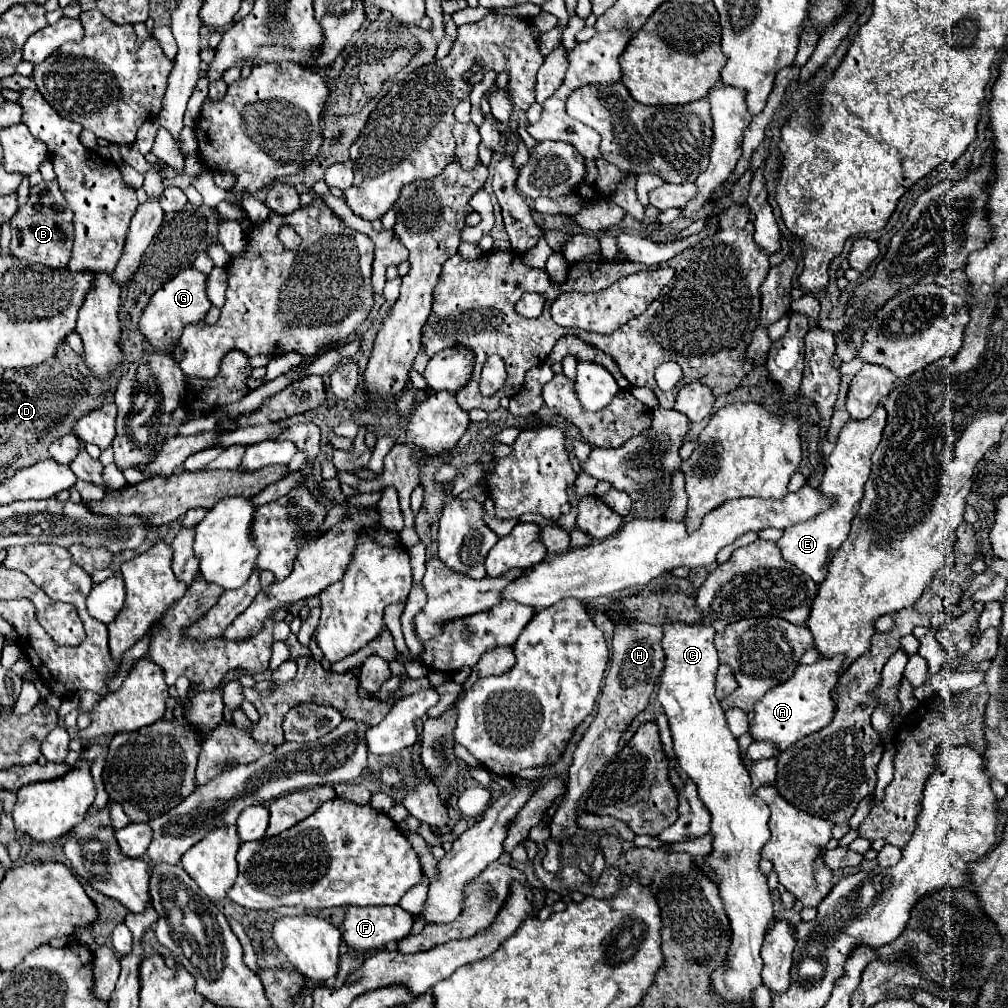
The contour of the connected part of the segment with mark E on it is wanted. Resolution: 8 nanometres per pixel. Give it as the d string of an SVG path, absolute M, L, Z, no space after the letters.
M882 404L874 410L874 414L870 418L848 420L846 422L846 426L838 434L838 440L836 440L836 446L834 446L832 454L824 460L826 474L824 474L824 480L820 484L820 490L826 496L834 496L834 504L826 512L822 512L822 514L818 514L818 516L814 516L806 522L798 522L798 524L786 528L784 536L778 540L778 546L782 550L784 560L798 566L816 584L820 584L826 578L828 564L830 564L834 552L848 538L850 522L852 522L852 518L856 516L856 512L860 508L860 500L862 500L862 494L864 494L864 484L870 476L870 466L872 466L870 456L872 456L872 452L876 450L876 446L880 442L884 426L886 426L886 410L884 410Z

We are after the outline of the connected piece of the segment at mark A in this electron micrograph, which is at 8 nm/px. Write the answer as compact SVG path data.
M842 656L820 658L810 666L800 664L786 682L770 688L764 694L764 698L754 702L754 708L748 714L748 722L750 722L748 734L752 736L752 740L770 742L780 752L784 752L788 746L792 746L800 738L828 726L830 720L834 718L834 702L830 698L830 692L838 682L840 664L842 664Z

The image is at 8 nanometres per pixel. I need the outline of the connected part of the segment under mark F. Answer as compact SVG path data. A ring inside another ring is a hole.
M350 906L342 922L342 938L354 952L370 954L392 940L406 938L412 924L412 914L400 906Z

